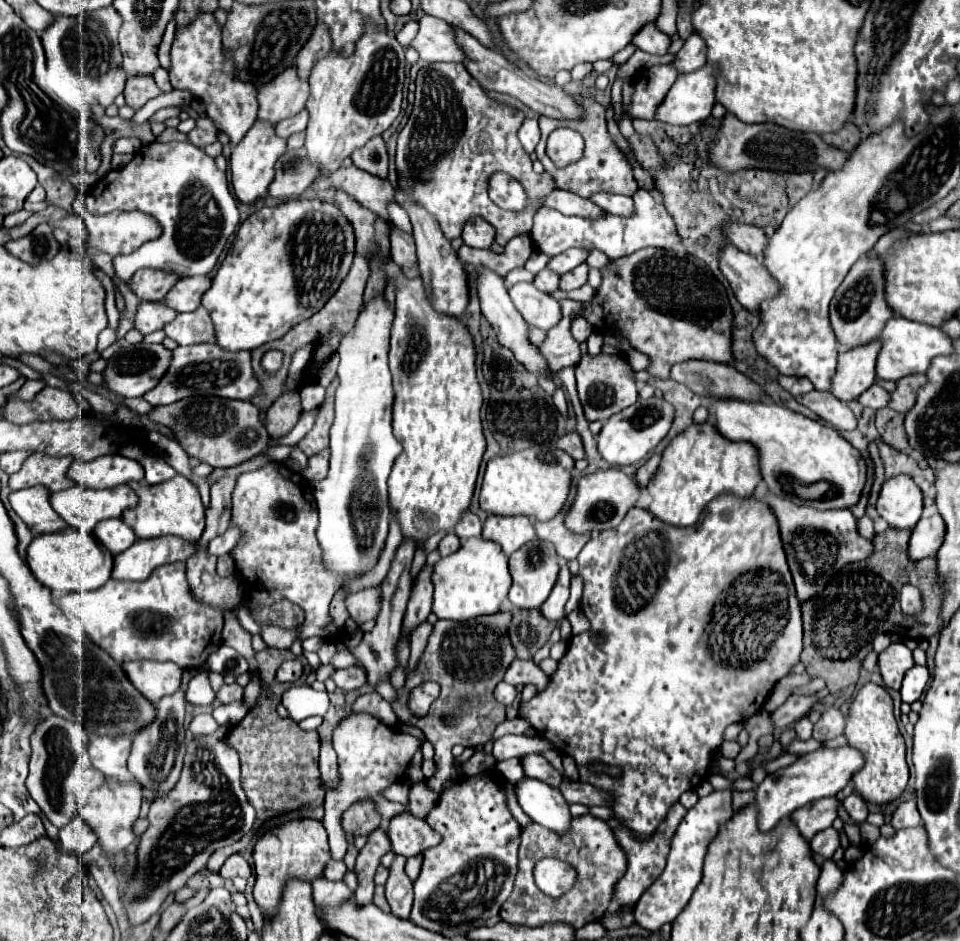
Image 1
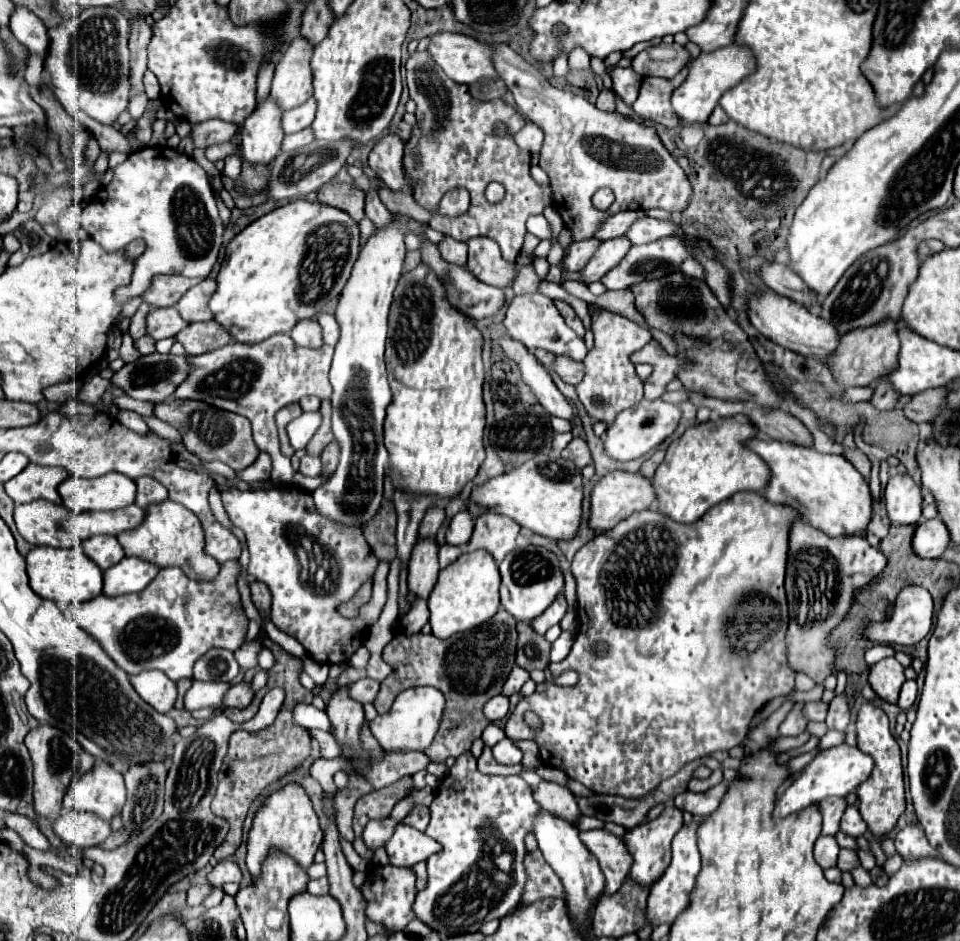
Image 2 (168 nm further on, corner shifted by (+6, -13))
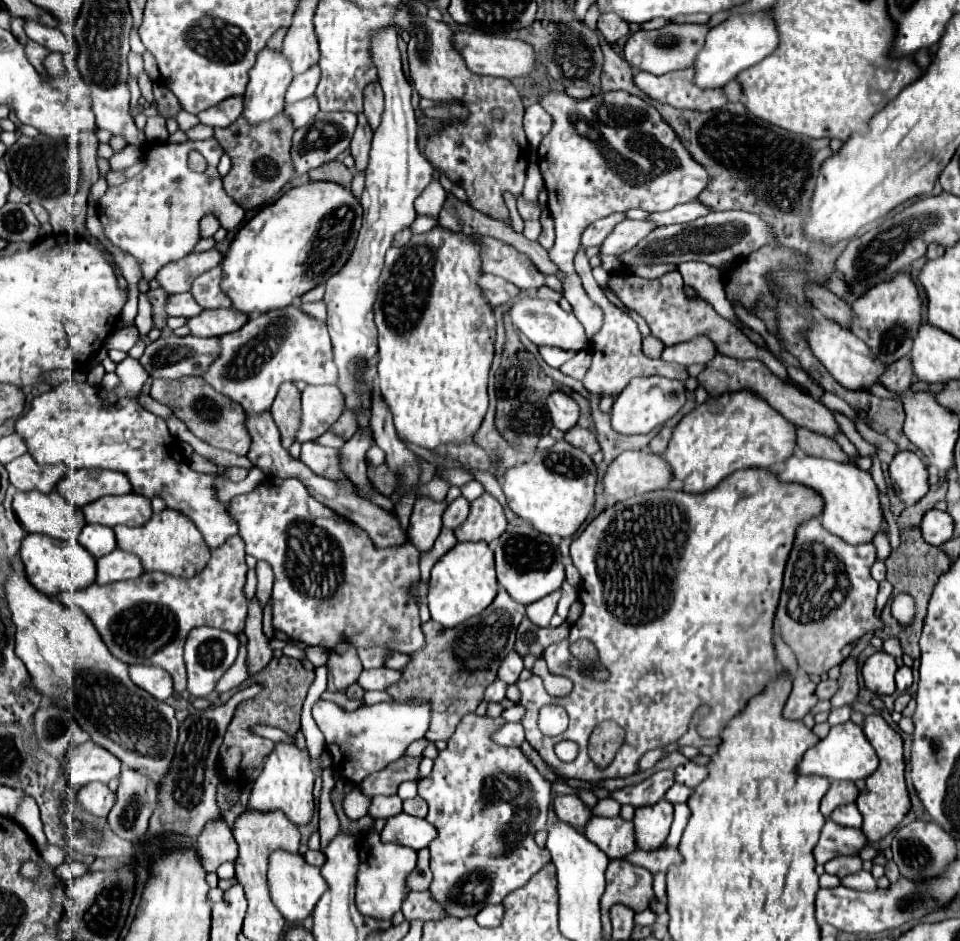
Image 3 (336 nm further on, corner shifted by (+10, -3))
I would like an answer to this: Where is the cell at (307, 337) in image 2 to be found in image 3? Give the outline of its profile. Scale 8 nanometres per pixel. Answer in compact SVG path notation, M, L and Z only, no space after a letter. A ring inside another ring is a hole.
M318 301L318 303L300 303L300 309L302 309L302 313L306 313L310 317L326 321L326 305L322 301Z

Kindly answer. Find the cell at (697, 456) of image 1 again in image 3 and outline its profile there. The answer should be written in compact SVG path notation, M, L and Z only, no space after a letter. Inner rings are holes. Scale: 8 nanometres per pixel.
M738 391L738 393L726 393L724 397L710 397L706 403L694 407L684 419L676 425L672 439L662 453L662 459L670 465L674 479L682 481L682 491L684 493L706 493L714 489L722 479L726 479L730 473L740 471L740 469L774 469L776 463L778 467L786 461L786 457L792 455L796 447L796 435L794 435L794 425L786 421L778 411L774 411L764 399L758 399L754 393Z

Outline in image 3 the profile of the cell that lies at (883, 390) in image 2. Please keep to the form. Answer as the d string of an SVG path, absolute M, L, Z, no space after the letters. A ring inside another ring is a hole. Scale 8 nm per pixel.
M902 357L898 359L896 363L888 365L884 369L884 373L880 375L880 383L888 389L888 391L894 391L894 393L904 393L912 383L916 381L916 377L912 375L912 369L910 369L910 359L908 357Z

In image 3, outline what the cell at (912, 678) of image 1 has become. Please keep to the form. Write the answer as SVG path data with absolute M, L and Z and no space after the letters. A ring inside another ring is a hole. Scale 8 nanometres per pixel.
M900 667L896 673L896 691L906 693L912 685L912 669L910 667Z

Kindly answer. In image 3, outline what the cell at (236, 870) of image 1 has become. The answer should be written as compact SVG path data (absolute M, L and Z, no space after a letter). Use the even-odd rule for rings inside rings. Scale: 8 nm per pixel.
M222 819L208 823L202 835L198 837L198 857L206 873L216 871L222 863L234 863L236 861L236 841L232 831L226 827Z

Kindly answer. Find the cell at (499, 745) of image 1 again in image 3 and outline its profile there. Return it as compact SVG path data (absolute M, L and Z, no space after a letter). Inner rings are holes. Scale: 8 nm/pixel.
M506 723L498 733L494 733L494 741L502 747L520 747L524 741L524 729L520 723Z

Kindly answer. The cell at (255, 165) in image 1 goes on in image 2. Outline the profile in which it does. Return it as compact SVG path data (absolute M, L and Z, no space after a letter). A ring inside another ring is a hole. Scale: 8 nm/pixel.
M272 95L256 105L256 109L242 123L240 139L244 159L250 163L272 163L282 145L282 107L274 103Z

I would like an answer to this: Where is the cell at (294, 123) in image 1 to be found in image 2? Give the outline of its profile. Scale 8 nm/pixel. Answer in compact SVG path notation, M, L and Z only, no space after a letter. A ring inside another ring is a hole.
M310 97L306 103L294 107L292 111L286 111L282 117L282 127L284 133L296 133L300 129L306 129L314 121L316 113L316 99Z

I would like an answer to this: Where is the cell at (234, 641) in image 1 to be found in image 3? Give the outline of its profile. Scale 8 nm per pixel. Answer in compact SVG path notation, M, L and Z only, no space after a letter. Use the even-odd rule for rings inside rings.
M170 507L154 513L152 519L142 527L116 525L114 533L118 547L122 551L138 555L146 571L166 571L176 577L190 577L194 573L200 573L210 561L210 549L206 541L202 541L202 533L198 533L196 525L184 513L178 513Z

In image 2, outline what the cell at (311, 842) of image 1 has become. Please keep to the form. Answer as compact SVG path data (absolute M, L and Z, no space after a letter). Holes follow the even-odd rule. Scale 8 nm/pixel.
M288 783L280 791L268 795L262 807L256 811L252 819L252 829L248 833L246 865L252 877L258 877L262 859L268 855L270 847L276 847L280 851L286 851L286 855L296 859L302 867L310 867L310 863L314 863L314 853L320 849L320 843L322 843L322 829L310 797L298 783Z

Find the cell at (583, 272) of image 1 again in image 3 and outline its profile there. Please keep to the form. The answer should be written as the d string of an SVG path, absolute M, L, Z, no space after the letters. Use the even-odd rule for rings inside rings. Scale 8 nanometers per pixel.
M622 221L614 227L614 231L600 245L600 255L620 255L632 249L642 237L646 237L654 225L650 221Z

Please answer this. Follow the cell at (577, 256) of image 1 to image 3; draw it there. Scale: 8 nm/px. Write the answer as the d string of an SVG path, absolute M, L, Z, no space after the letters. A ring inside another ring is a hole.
M612 213L604 219L598 219L596 223L592 223L590 227L586 227L586 231L582 233L582 247L588 249L588 247L598 247L602 245L602 241L612 233L614 225L620 223L624 217L624 213Z

